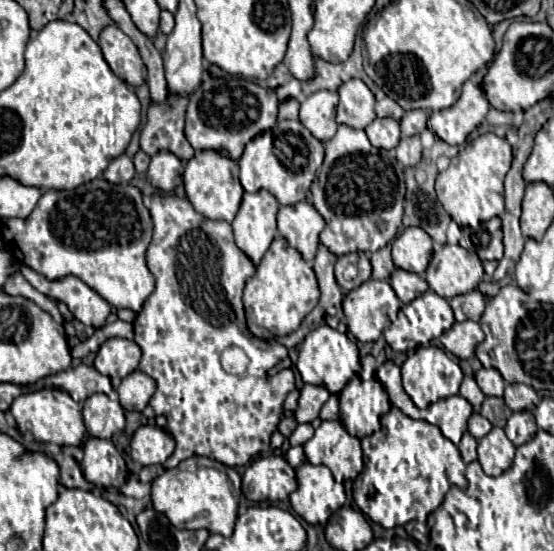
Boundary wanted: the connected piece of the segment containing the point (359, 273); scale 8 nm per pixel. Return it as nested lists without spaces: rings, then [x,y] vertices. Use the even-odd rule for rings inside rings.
[[[358,251],[339,257],[334,265],[334,275],[340,287],[344,289],[358,287],[372,275],[368,255],[364,251]]]

